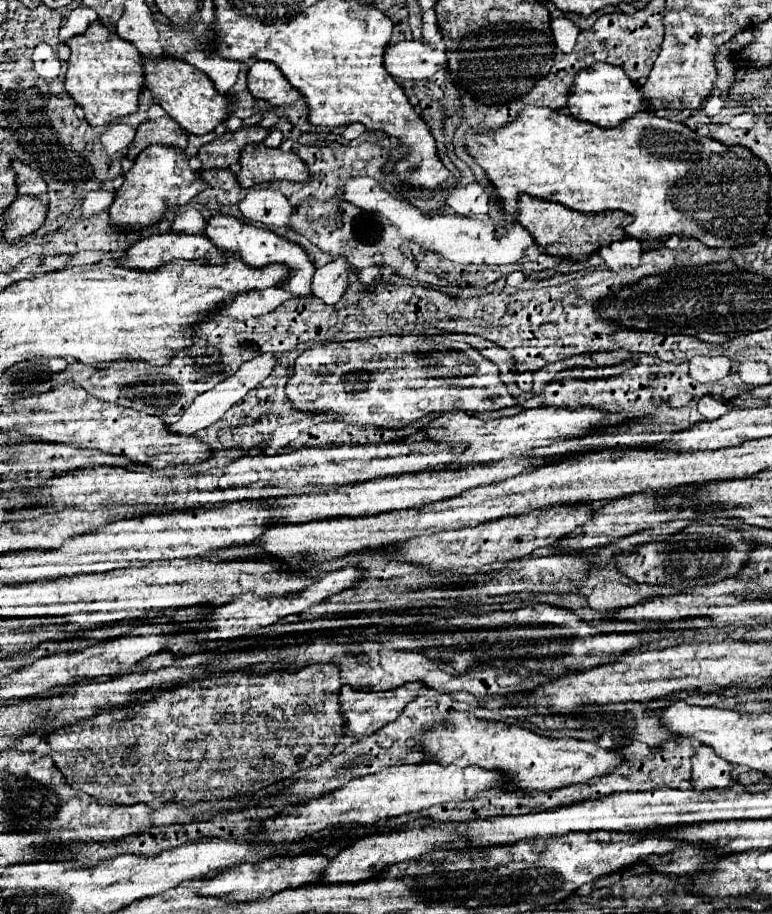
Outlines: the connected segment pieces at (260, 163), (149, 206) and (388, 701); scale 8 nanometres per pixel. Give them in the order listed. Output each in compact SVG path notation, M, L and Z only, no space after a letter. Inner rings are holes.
M249 144L241 152L241 172L237 176L241 188L251 188L263 182L291 180L307 182L307 166L295 152L283 152L279 148L267 148L265 144Z
M153 144L147 146L137 160L133 162L133 168L125 174L125 180L121 188L117 190L117 198L109 208L111 222L123 228L143 228L155 224L161 214L171 206L183 206L193 196L197 196L201 190L207 188L207 182L201 178L199 172L193 172L189 168L189 158L183 150Z
M411 682L407 686L399 686L399 688L387 690L387 692L357 692L357 690L351 690L351 686L341 686L339 706L341 706L344 715L344 733L356 737L372 735L385 724L393 722L401 714L403 706L407 706L407 702L417 698L421 688L423 688L421 682ZM373 716L377 716L377 722L373 720Z

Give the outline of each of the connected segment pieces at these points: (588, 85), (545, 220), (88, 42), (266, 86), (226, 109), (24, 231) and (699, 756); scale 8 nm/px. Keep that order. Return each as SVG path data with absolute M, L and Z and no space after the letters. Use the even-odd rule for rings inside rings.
M595 62L595 66L589 66L575 76L565 108L571 112L573 118L591 122L595 126L611 128L611 126L619 126L633 114L647 110L647 102L641 100L641 90L633 82L629 82L627 74L619 66Z
M523 194L519 198L519 224L527 228L535 238L535 242L543 246L547 252L551 254L559 252L561 258L569 258L569 260L587 260L591 254L595 254L595 250L625 238L625 226L631 224L631 214L615 210L615 212L585 216L575 210L565 210L561 204L537 200L533 196Z
M95 20L83 34L69 38L67 46L71 48L71 58L67 62L65 88L81 104L91 126L105 126L115 118L137 112L137 100L143 90L143 56L131 42L105 28L101 20Z
M271 62L251 64L247 88L255 98L267 100L271 106L289 106L301 98L299 90L295 90Z
M161 58L161 60L145 60L145 82L147 90L161 102L163 110L179 122L183 130L189 134L207 134L213 132L221 122L227 120L231 114L233 96L221 94L215 90L215 84L207 78L205 72L197 70L195 66L177 60L177 58Z
M17 198L5 210L5 240L17 242L35 230L39 230L45 222L47 206L41 198Z
M701 746L693 756L691 786L693 790L711 790L711 788L731 788L735 778L731 776L733 764L719 758L709 746Z

